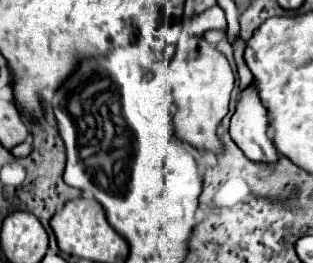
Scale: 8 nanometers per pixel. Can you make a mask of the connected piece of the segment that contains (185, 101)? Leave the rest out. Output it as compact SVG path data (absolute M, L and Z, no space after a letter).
M183 34L175 46L173 58L161 58L161 66L163 64L167 70L167 80L173 90L173 100L179 108L175 114L175 134L191 146L219 154L221 144L217 140L215 130L229 110L229 96L235 86L235 76L225 54L211 46L205 38L191 38Z

